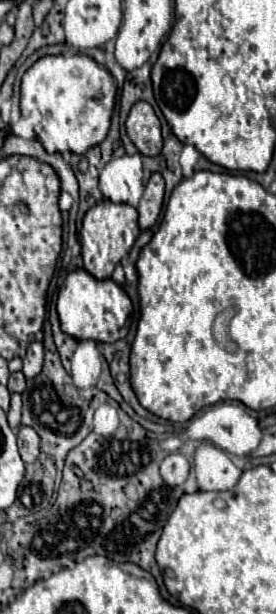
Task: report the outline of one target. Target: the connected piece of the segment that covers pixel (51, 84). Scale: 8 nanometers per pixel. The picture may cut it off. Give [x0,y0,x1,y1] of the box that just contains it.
[21,54,117,154]

